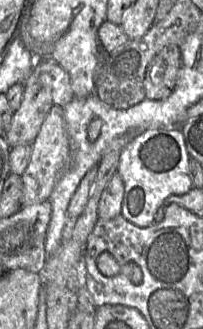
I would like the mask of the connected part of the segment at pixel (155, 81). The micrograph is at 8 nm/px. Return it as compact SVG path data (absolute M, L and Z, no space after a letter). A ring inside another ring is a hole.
M170 44L164 47L149 63L144 85L146 97L164 100L174 91L181 68L180 46Z

